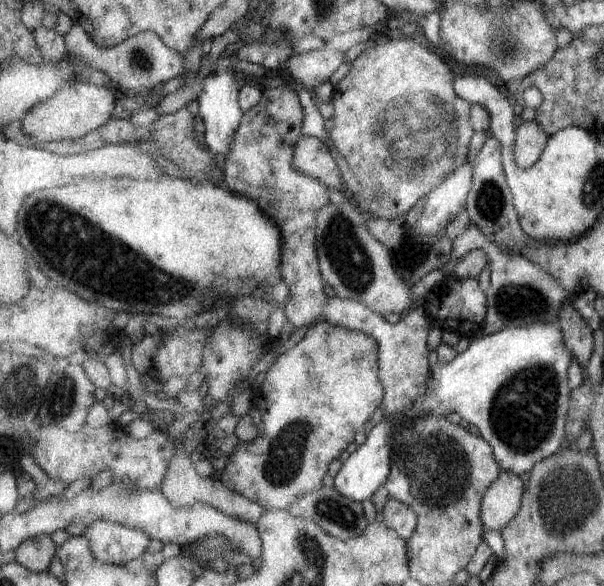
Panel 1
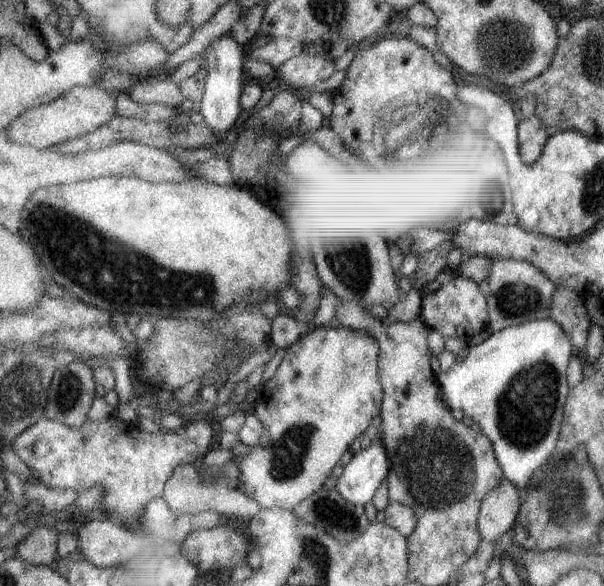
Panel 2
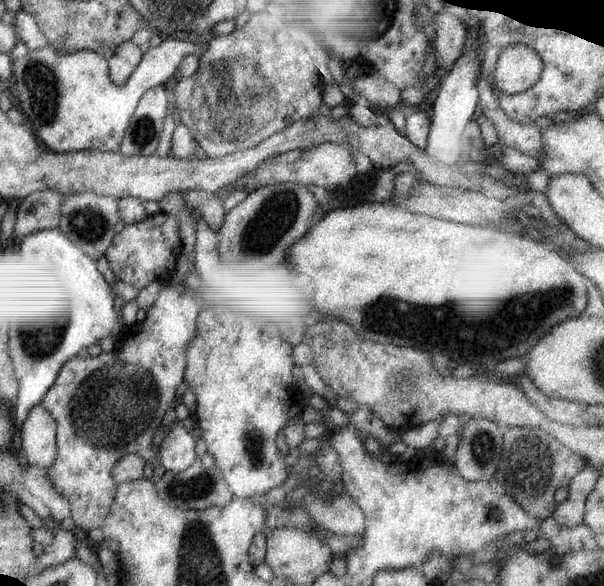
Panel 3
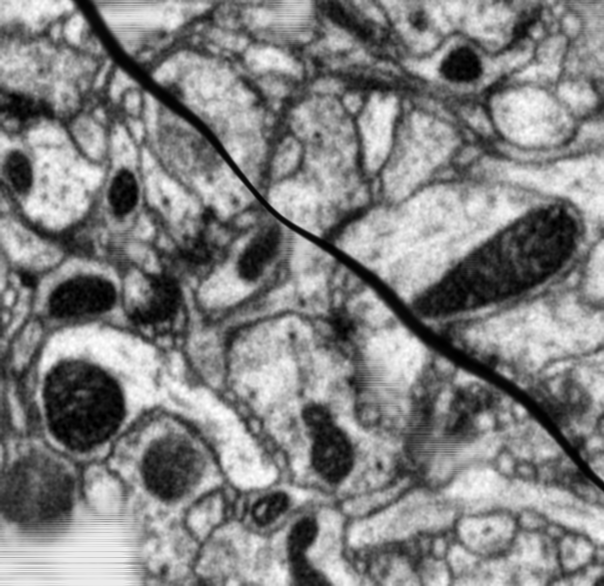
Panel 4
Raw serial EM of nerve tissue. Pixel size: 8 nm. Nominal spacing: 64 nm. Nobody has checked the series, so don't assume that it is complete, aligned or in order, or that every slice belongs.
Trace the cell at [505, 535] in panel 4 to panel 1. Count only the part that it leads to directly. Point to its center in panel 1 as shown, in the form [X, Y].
[114, 543]

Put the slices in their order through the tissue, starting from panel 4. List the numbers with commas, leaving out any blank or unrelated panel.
4, 1, 2, 3

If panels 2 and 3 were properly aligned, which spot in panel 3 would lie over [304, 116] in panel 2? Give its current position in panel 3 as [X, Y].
[347, 117]

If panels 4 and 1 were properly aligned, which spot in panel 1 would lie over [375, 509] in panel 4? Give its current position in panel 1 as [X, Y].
[234, 515]

